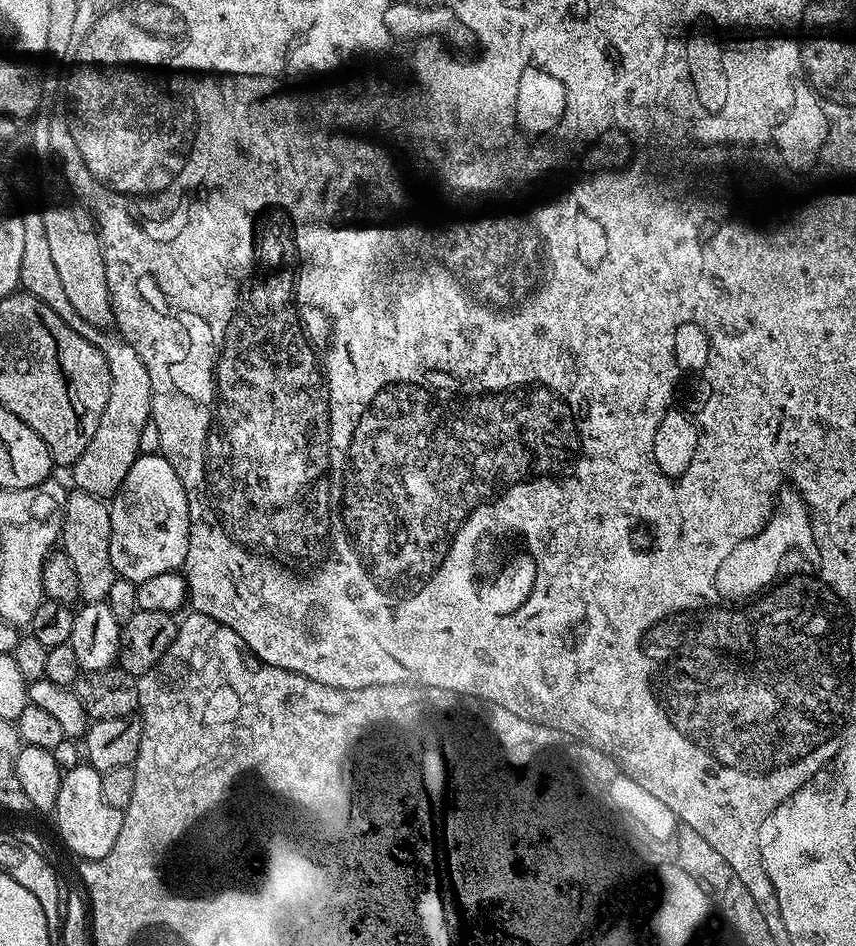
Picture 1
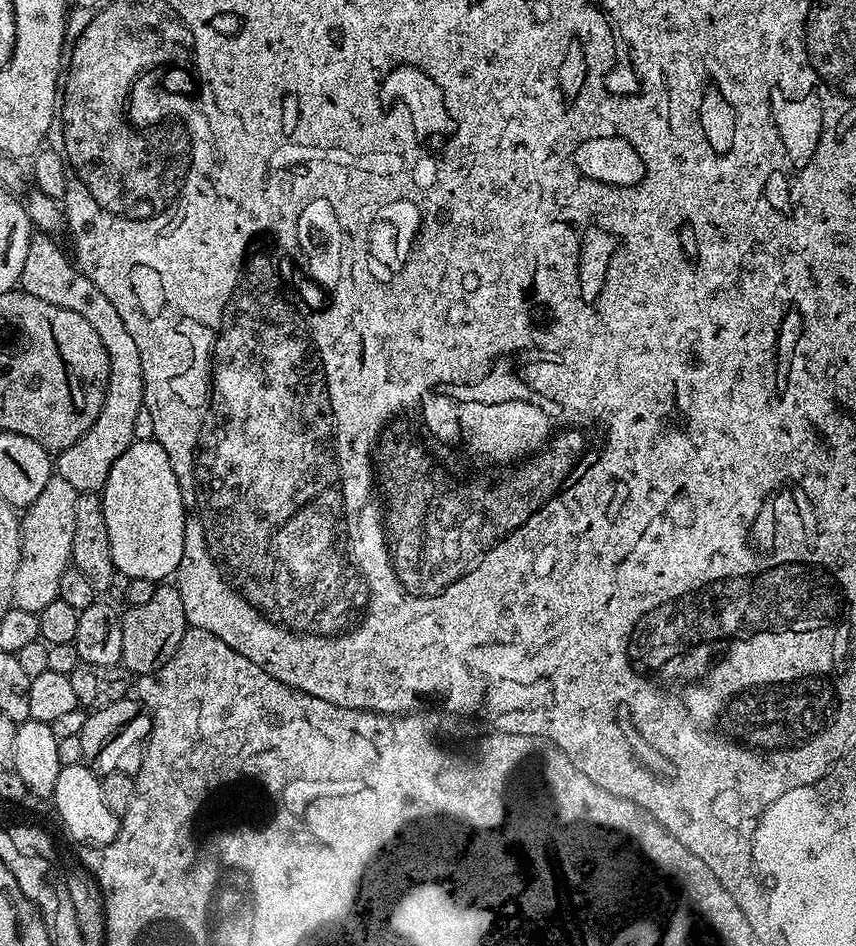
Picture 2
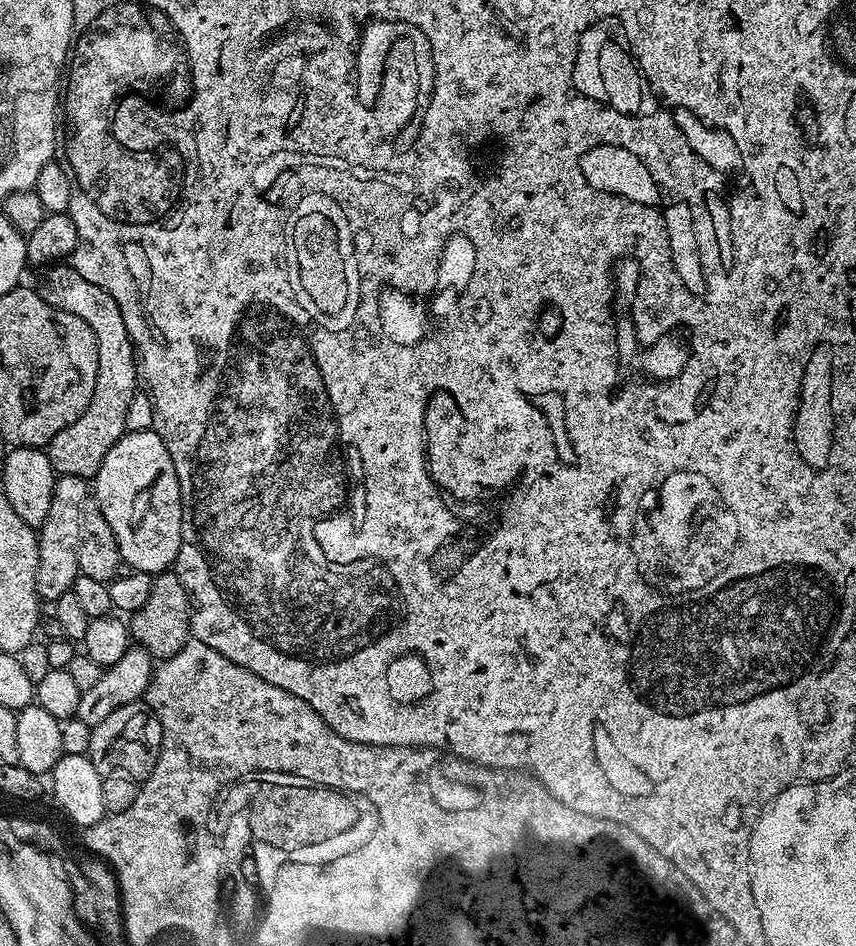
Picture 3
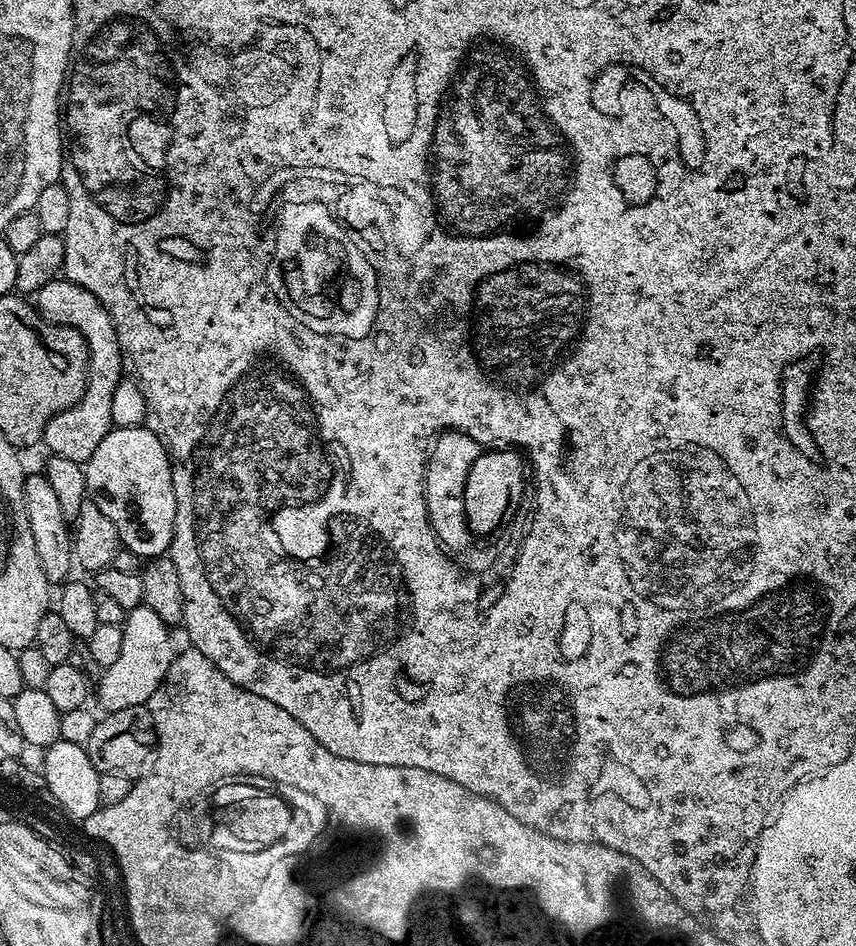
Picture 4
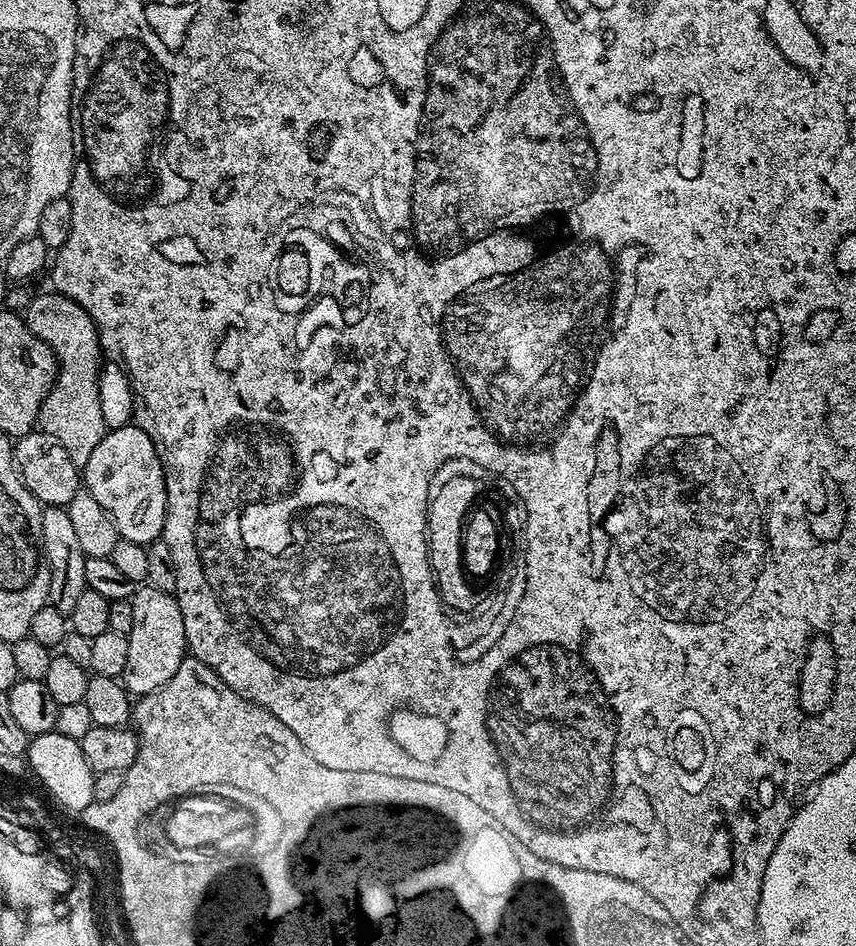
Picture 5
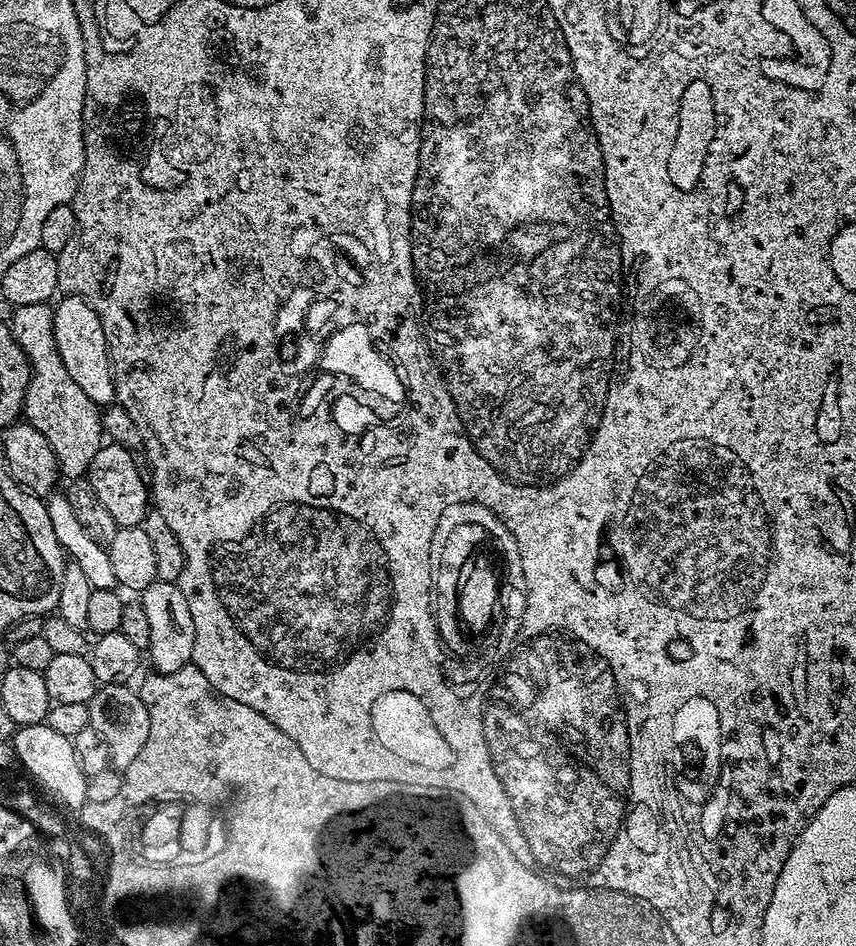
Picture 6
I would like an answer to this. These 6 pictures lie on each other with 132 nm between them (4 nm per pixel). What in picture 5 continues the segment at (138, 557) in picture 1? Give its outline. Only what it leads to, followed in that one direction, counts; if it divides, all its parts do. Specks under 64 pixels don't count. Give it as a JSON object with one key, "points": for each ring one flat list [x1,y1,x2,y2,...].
{"points":[[131,423,105,431,102,442,98,442,90,462,82,470,82,484,94,494,102,510,112,516,120,539,147,546,163,537,168,499,161,449,149,433,148,437,136,427]]}

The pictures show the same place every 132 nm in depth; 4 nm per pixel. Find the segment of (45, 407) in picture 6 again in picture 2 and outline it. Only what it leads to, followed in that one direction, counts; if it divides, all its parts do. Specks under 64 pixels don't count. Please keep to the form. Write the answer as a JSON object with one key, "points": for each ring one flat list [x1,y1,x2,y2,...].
{"points":[[33,231,30,246,26,250,26,262,22,262,19,287,26,294,34,294,34,298,42,298,42,302,50,302,50,306,62,306,66,310,74,310,74,314,82,314,82,318,86,318,86,322,90,322,90,326,94,326,98,338,102,338,102,346,106,346,108,389,102,410,98,414,94,426,90,426,90,430,86,430,86,434,82,434,82,438,78,438,78,442,74,442,74,446,59,453,54,460,55,475,66,478,66,482,70,482,70,486,74,486,76,493,95,492,100,494,103,493,106,486,106,478,110,478,110,470,114,466,114,462,118,462,118,458,122,458,124,451,136,439,134,422,138,419,138,410,144,407,142,354,138,354,138,346,134,343,134,338,130,338,130,330,126,330,126,322,122,322,118,310,114,310,114,302,110,302,110,298,106,298,106,294,102,294,102,290,98,290,98,286,94,286,94,282,90,278,86,278,86,274,80,271,73,259,69,255,67,257,54,241,56,240,45,232]]}

